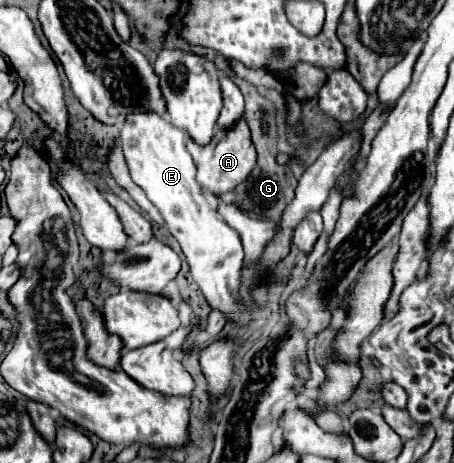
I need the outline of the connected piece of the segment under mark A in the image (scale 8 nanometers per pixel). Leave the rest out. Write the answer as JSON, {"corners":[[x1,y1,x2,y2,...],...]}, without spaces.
{"corners":[[238,119,236,127,228,127,228,131,218,129,216,135,212,137,212,143,208,143,206,147,200,147,198,143,192,143,192,139,188,139,186,149,194,157,194,163,198,169,196,181,208,193,214,193,214,195,230,193,238,183,242,183,248,177,248,173,256,165,256,149,250,141,250,129,246,125,246,119]]}

